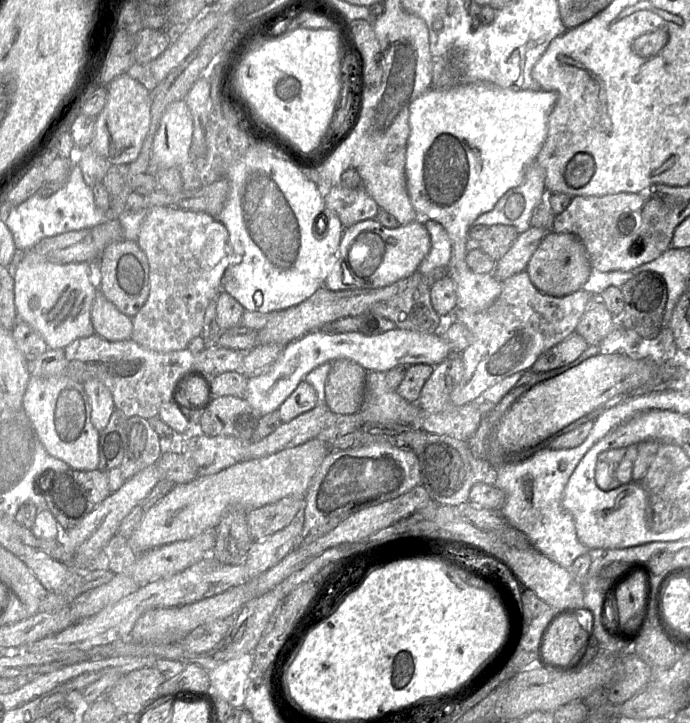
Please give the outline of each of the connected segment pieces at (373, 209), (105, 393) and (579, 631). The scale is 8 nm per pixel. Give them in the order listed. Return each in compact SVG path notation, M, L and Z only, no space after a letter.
M332 187L324 191L324 202L345 229L358 222L375 219L378 213L376 202L364 190Z
M91 379L83 384L91 404L91 421L98 432L108 424L115 410L113 398L109 389L99 380Z
M570 613L553 623L544 638L542 654L551 664L569 666L584 649L587 641L588 634L579 617Z

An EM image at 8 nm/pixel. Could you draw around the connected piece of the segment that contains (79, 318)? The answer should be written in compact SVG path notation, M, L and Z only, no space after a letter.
M32 248L19 253L10 266L14 278L14 298L18 320L36 331L49 349L65 348L74 341L94 334L91 307L97 293L97 262L59 264L47 260Z

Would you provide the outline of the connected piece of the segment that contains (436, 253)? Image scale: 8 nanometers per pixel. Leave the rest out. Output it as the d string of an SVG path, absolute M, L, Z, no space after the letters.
M425 220L424 226L430 235L431 249L418 267L418 272L424 276L434 271L445 270L451 258L451 241L441 224Z

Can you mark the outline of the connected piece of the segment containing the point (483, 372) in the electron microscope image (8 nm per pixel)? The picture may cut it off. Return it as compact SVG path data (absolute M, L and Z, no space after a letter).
M526 271L515 274L501 282L501 293L498 299L486 310L470 313L455 309L453 319L464 324L472 334L471 345L460 354L464 365L464 375L459 386L451 392L454 406L478 401L479 397L489 388L507 377L531 369L538 357L549 348L570 336L582 317L588 302L593 295L578 290L564 297L553 297L538 291L532 284Z

